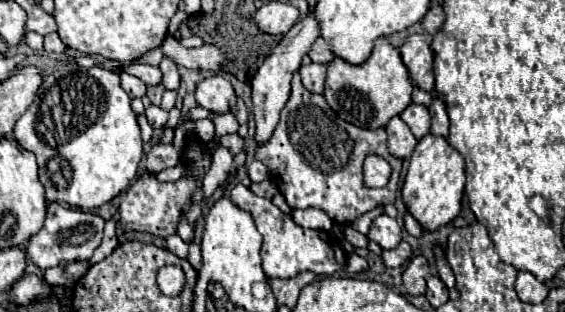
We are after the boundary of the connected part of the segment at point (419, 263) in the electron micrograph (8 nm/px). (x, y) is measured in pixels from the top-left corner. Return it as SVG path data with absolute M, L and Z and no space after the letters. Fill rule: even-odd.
M416 255L408 261L406 271L402 273L402 283L410 295L424 295L428 275L430 275L430 267L428 267L426 257Z

